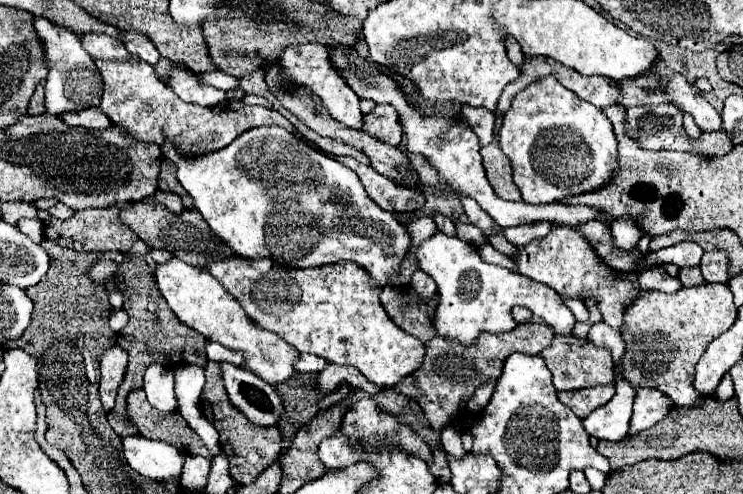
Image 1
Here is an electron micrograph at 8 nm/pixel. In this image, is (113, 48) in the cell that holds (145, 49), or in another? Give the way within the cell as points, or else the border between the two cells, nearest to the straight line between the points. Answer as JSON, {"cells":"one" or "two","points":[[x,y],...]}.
{"cells":"two","points":[[121,38],[121,40],[124,42],[124,45],[126,46],[126,49],[134,57],[139,58],[139,60]]}

